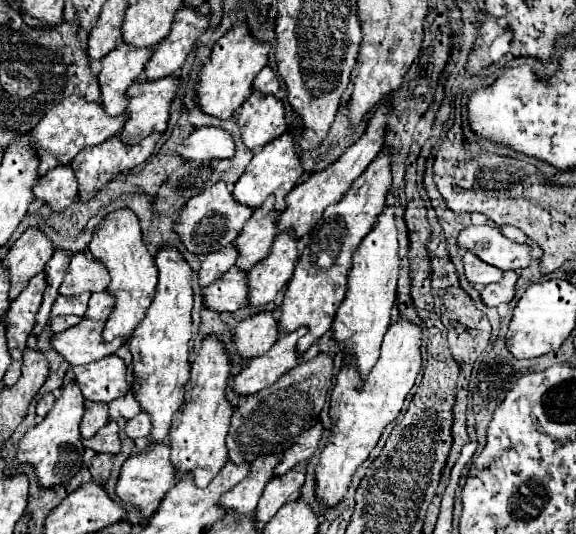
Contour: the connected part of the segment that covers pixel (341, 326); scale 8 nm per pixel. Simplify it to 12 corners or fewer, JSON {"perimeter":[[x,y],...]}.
{"perimeter":[[396,206],[360,242],[332,330],[364,376],[396,302]]}

